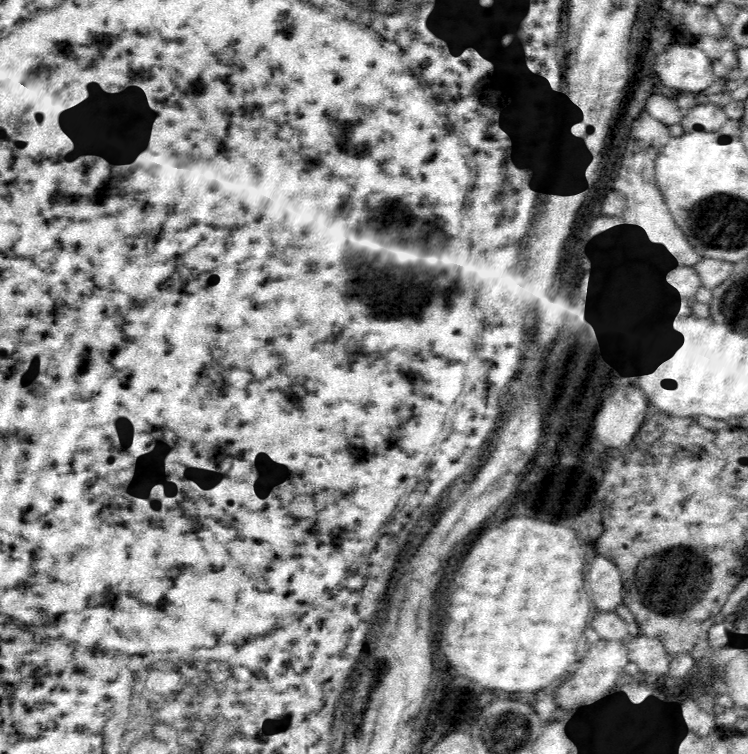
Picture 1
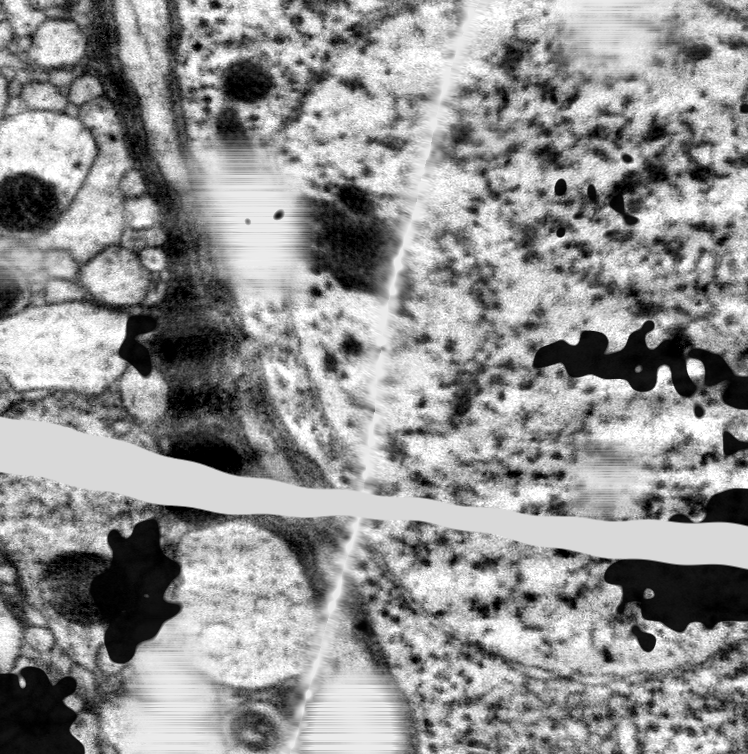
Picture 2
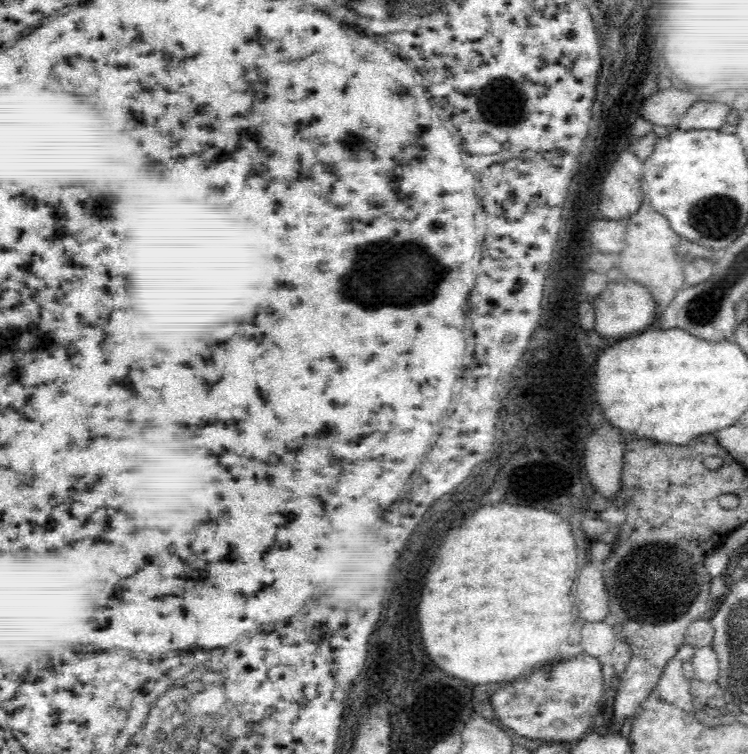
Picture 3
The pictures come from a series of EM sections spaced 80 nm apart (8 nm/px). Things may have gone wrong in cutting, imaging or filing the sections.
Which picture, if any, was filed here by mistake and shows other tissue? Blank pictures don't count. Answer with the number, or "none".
none

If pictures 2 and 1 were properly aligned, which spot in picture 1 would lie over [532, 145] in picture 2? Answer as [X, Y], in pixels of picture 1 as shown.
[205, 143]

